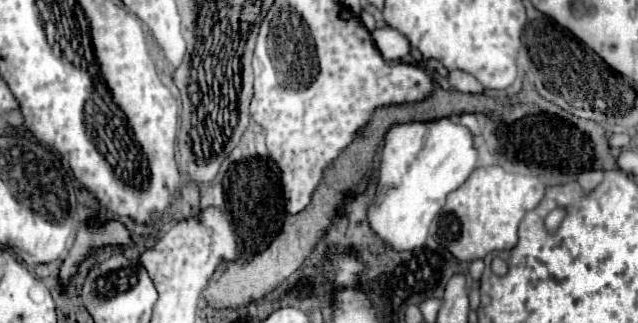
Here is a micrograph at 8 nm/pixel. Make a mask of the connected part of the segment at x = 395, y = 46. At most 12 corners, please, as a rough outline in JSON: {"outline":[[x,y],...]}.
{"outline":[[392,27],[372,31],[378,51],[410,53],[408,39]]}

